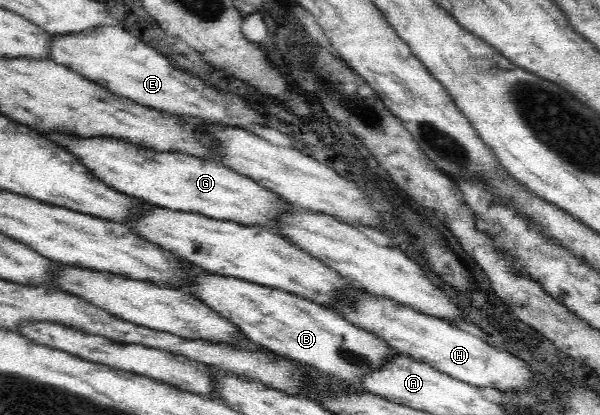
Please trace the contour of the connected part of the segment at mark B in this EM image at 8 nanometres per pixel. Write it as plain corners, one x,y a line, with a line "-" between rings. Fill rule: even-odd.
198,267
191,274
191,281
193,287
188,293
236,325
244,337
257,347
274,356
314,367
328,377
338,377
339,381
359,383
368,377
368,373
382,369
399,355
386,340
349,323
338,312
308,299
235,278
206,274

